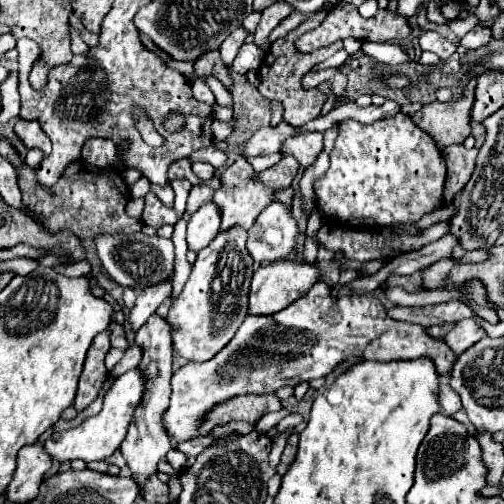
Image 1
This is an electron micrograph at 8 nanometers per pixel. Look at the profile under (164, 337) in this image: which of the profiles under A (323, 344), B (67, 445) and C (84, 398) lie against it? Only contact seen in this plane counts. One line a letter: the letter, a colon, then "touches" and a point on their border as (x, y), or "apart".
A: touches (164, 411)
B: touches (140, 404)
C: apart

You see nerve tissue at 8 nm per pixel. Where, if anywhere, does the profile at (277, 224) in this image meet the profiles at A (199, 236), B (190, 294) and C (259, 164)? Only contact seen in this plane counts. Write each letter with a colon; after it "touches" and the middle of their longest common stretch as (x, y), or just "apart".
A: apart
B: touches (246, 247)
C: apart

